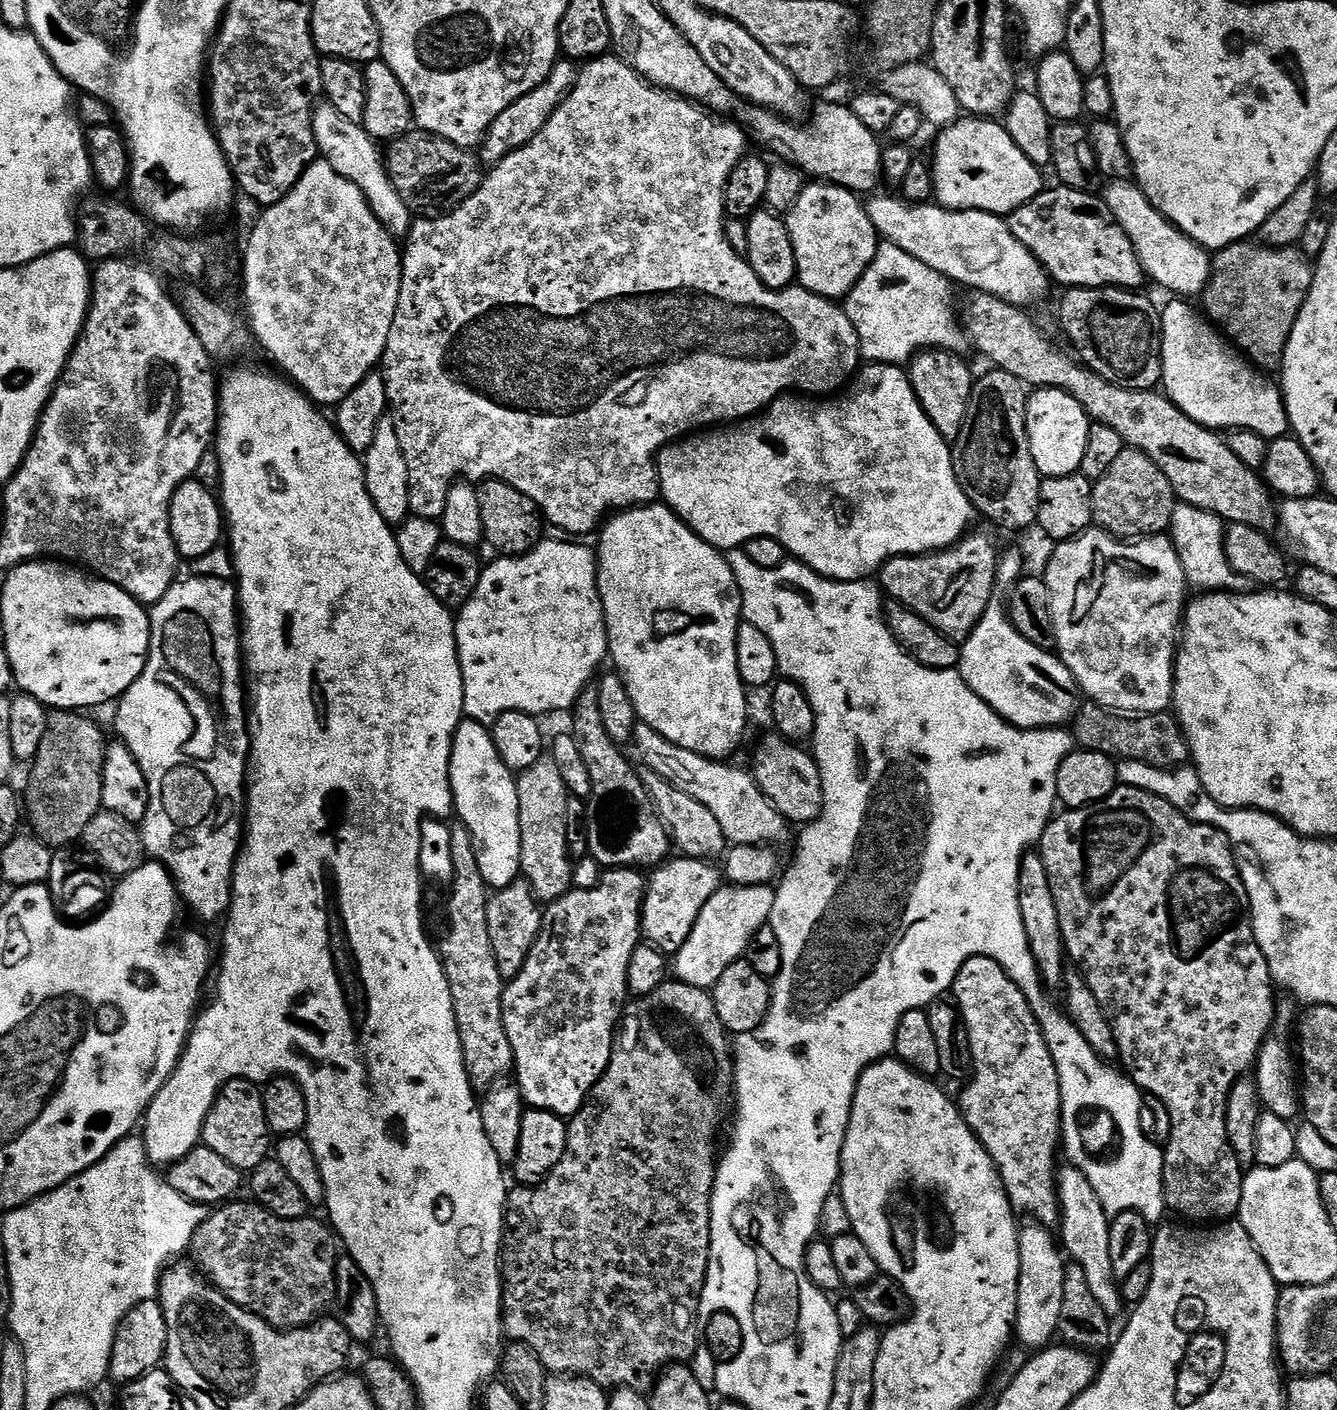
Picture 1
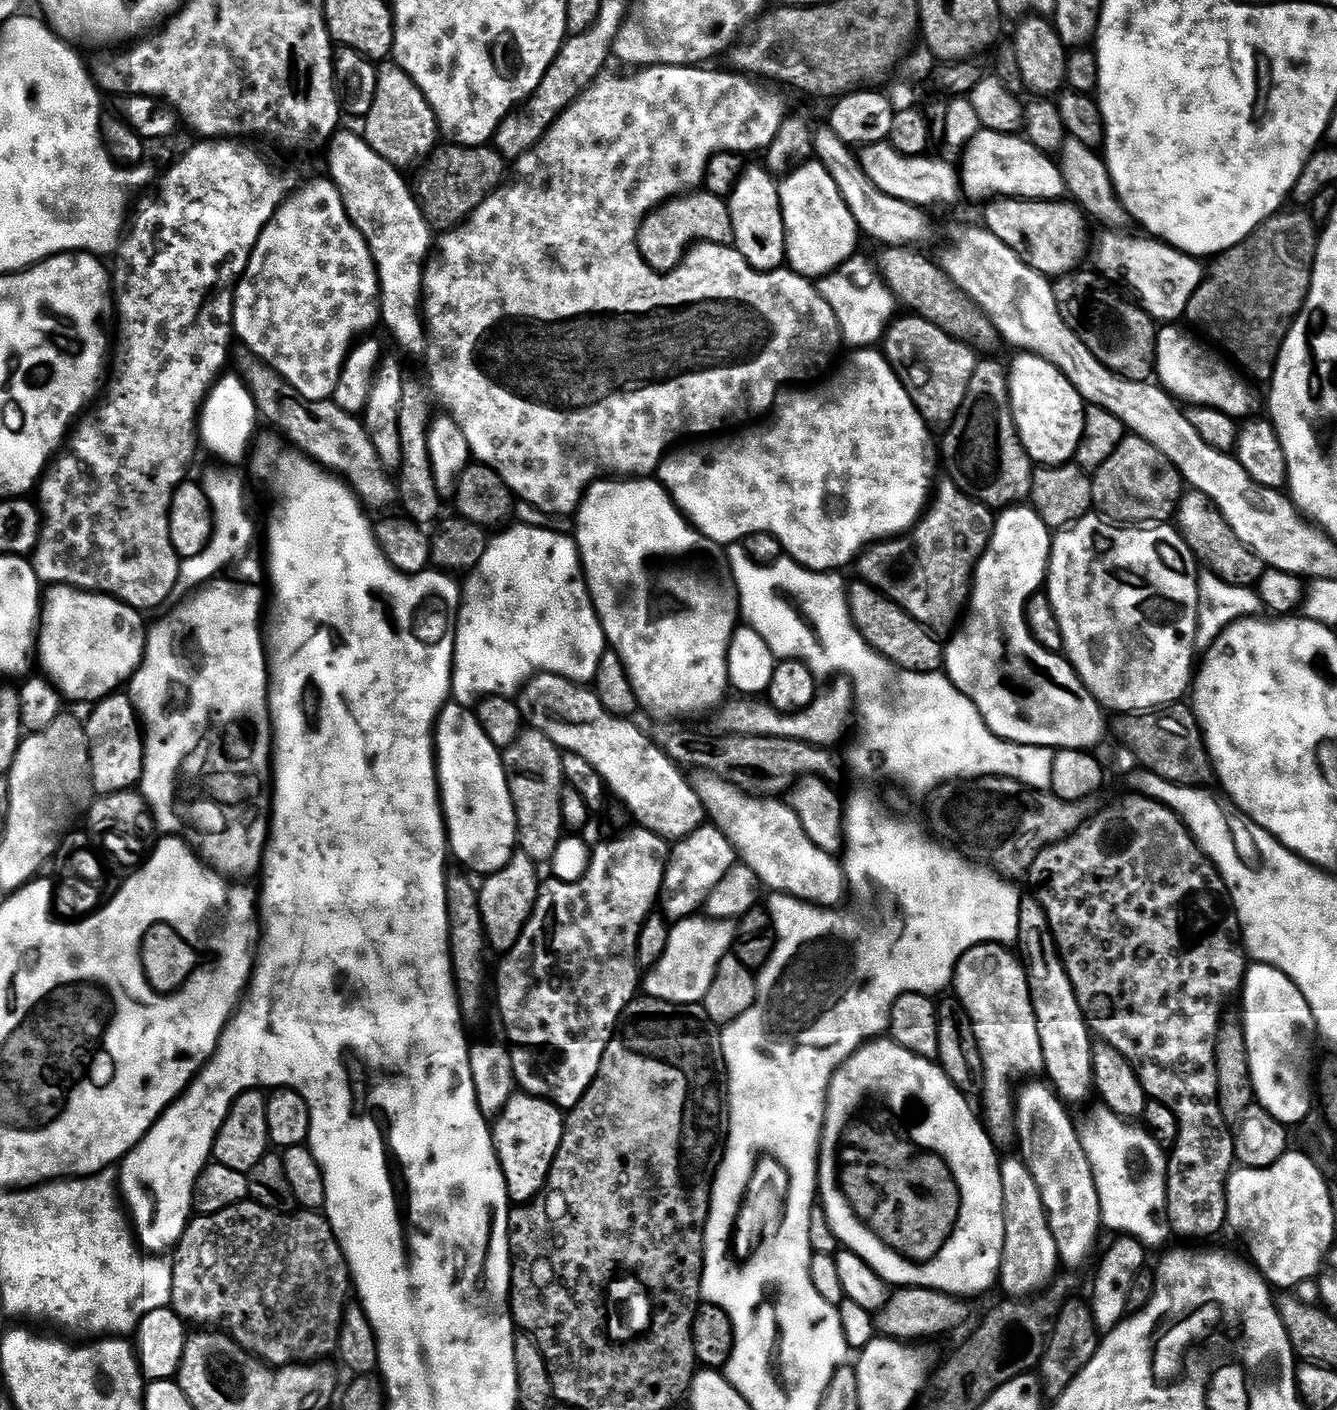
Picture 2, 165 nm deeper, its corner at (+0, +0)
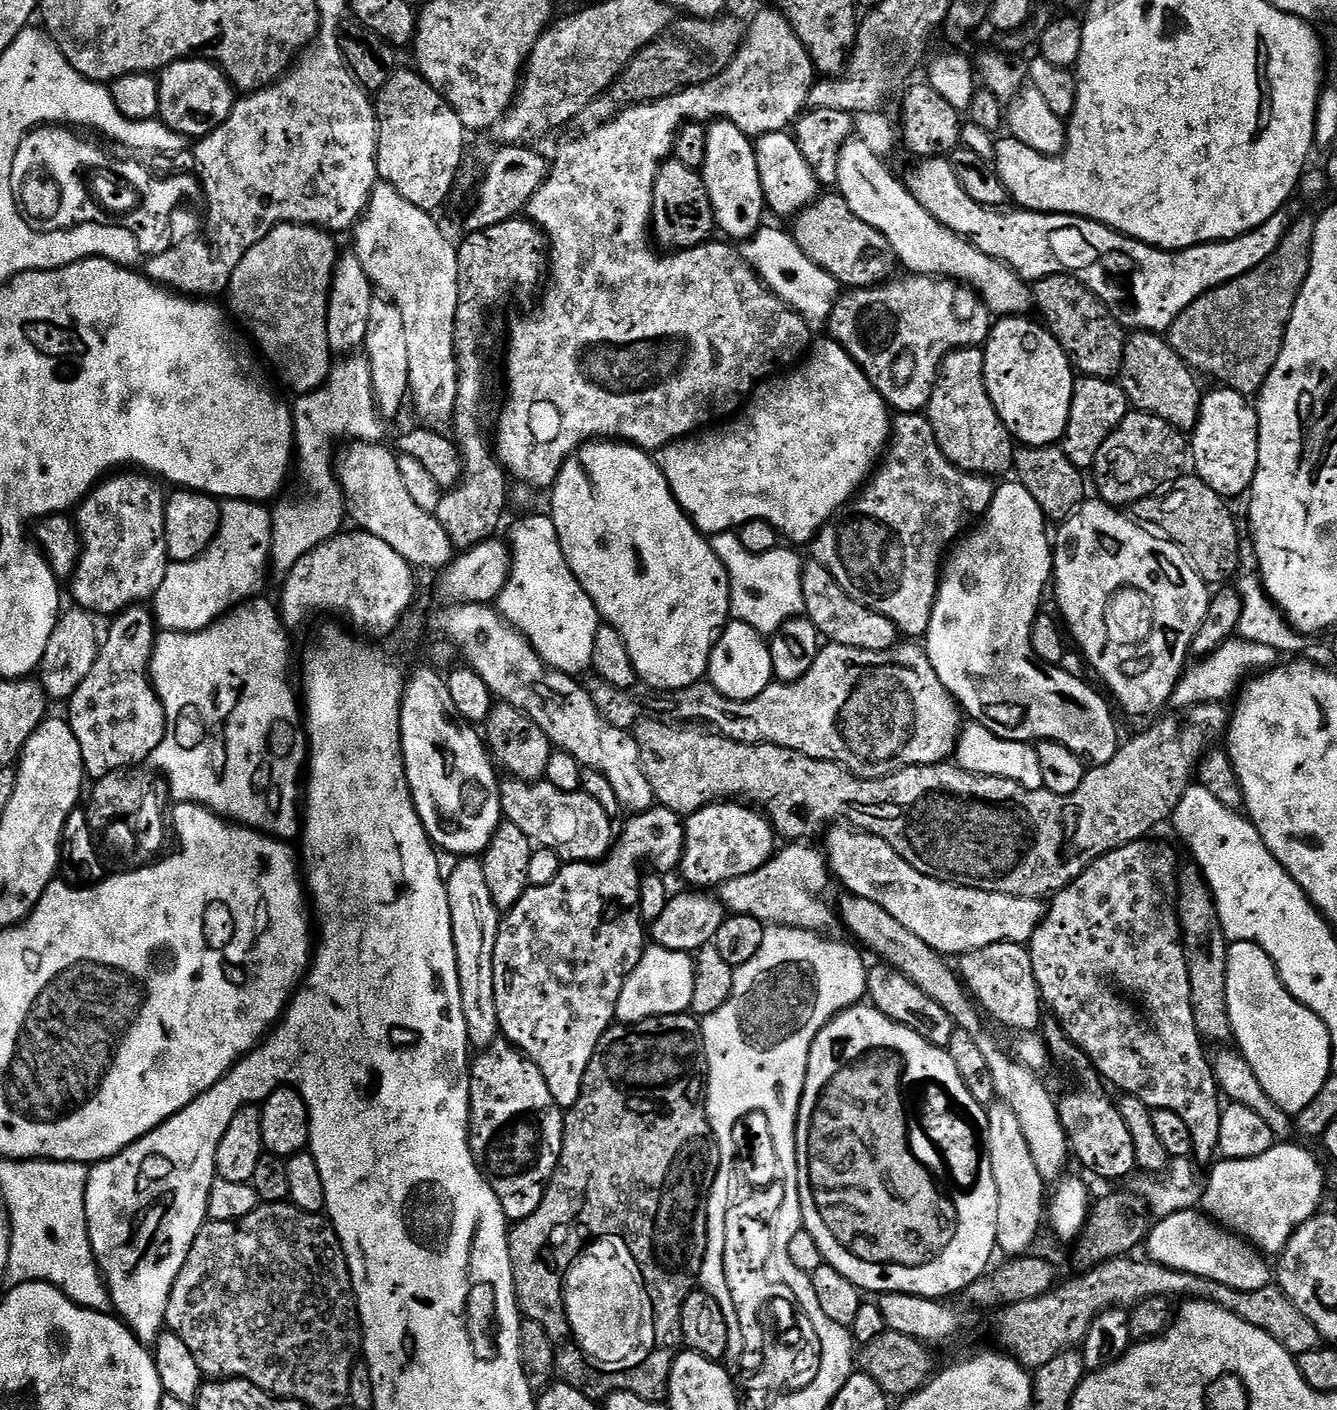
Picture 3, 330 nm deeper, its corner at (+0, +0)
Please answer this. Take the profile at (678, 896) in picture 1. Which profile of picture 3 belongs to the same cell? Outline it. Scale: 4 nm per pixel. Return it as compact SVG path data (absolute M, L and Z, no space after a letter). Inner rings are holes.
M744 802L707 804L687 817L684 830L684 857L679 871L700 890L715 889L728 880L754 874L778 848L776 829L763 811Z

